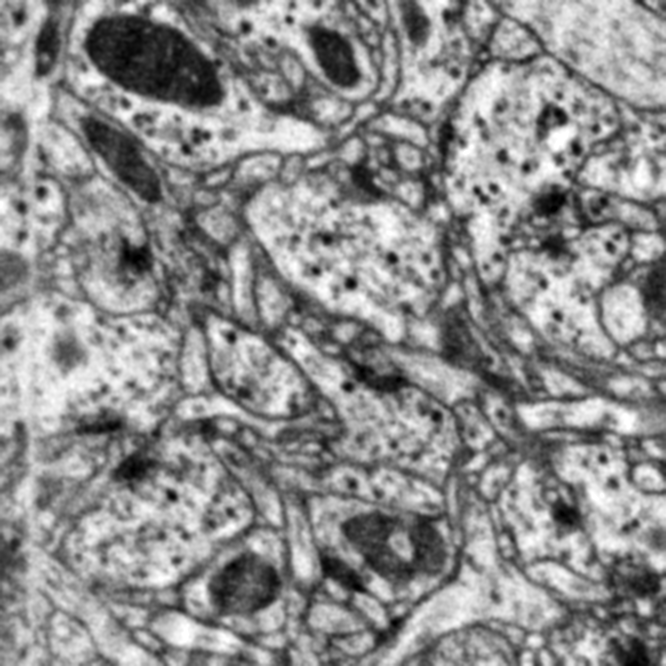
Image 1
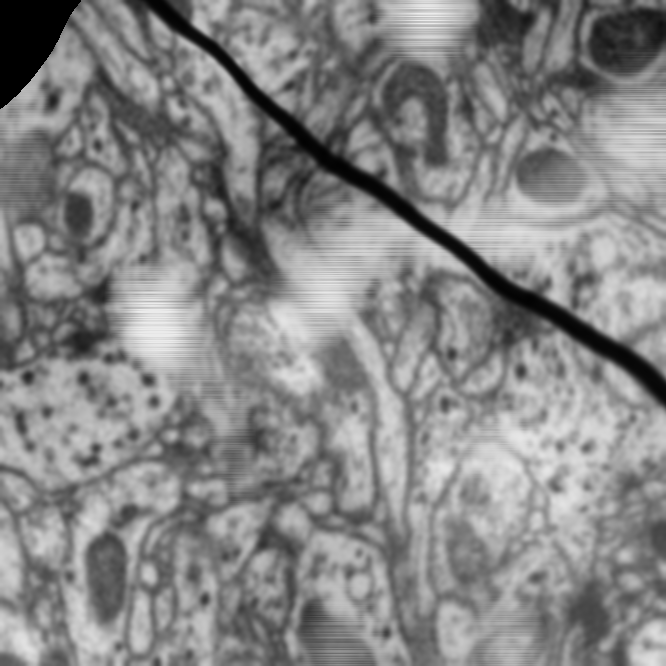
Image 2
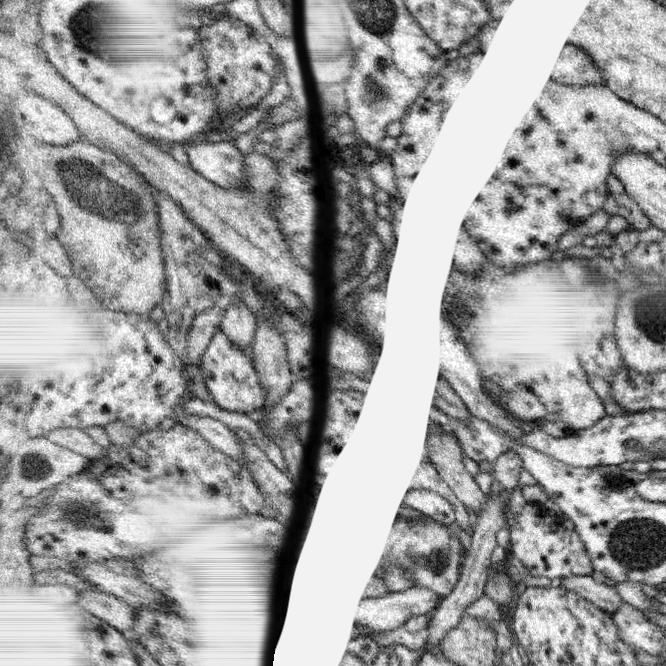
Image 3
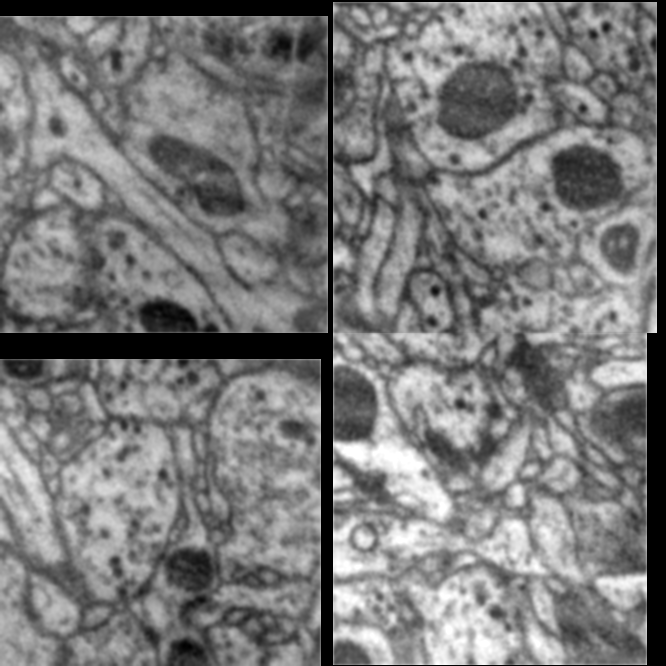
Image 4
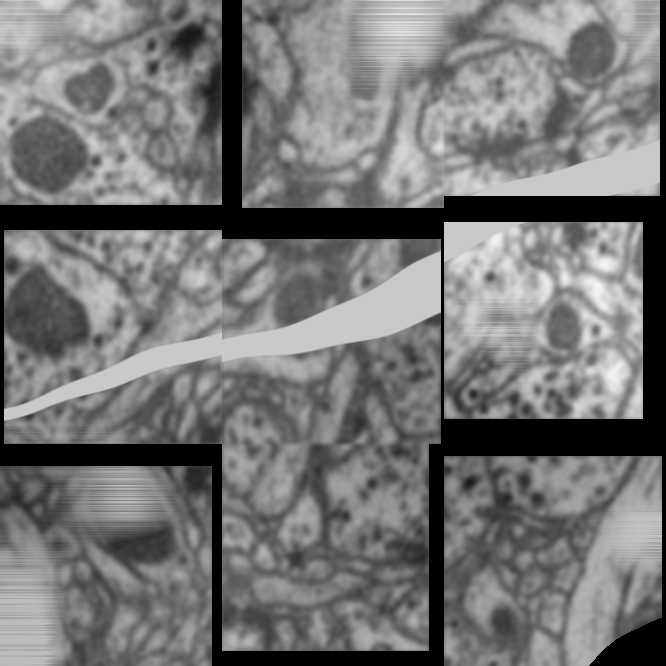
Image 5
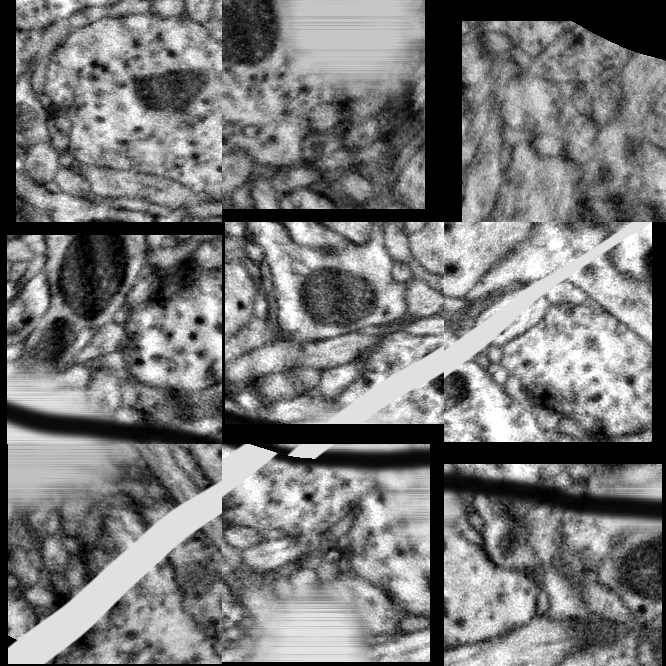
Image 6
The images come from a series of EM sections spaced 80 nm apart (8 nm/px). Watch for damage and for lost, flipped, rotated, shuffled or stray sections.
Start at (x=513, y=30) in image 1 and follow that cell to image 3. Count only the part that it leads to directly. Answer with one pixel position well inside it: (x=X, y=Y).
(x=565, y=64)

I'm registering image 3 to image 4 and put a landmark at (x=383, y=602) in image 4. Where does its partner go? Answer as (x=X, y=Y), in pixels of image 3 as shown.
(x=622, y=390)

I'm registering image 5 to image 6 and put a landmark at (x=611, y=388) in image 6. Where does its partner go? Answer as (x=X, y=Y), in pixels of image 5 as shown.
(x=529, y=98)

